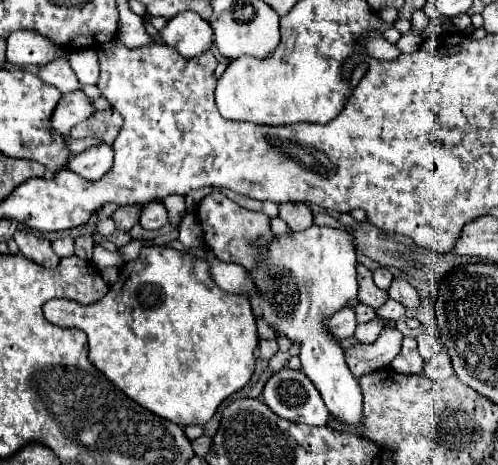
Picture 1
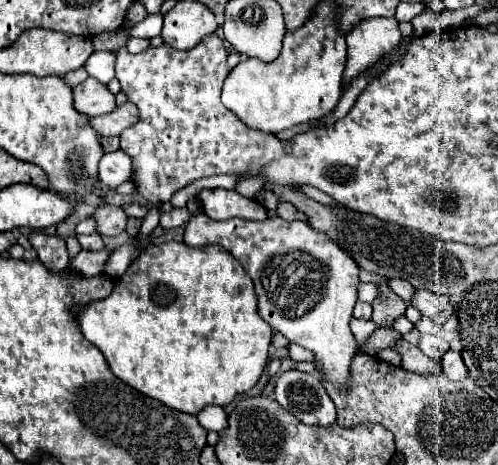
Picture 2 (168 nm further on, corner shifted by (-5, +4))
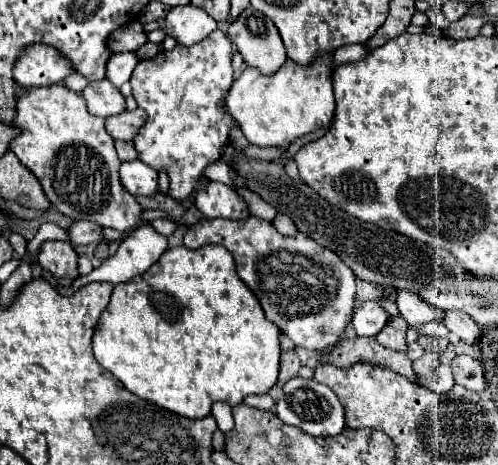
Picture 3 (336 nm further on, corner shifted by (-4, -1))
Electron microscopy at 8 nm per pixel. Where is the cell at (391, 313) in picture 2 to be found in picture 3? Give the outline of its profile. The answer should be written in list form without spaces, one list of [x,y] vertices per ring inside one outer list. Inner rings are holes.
[[[392,316],[388,324],[378,332],[376,340],[392,350],[406,350],[406,340],[404,340],[406,330],[408,330],[408,322],[402,316]]]

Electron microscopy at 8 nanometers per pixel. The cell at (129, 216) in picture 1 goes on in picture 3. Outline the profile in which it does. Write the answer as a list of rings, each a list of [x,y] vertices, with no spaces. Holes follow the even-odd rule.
[[[78,220],[74,222],[68,232],[70,232],[70,242],[72,244],[90,244],[90,242],[102,242],[104,234],[102,234],[102,226],[98,226],[96,222],[90,220]]]

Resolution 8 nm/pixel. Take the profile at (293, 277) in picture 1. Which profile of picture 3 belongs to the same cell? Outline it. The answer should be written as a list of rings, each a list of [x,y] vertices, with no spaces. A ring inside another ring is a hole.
[[[256,216],[248,220],[202,218],[188,228],[184,246],[196,250],[206,244],[222,244],[232,252],[238,276],[256,294],[266,318],[296,346],[326,350],[346,332],[354,314],[356,276],[332,250],[322,248],[316,240],[300,232],[296,236],[282,236],[272,222]]]

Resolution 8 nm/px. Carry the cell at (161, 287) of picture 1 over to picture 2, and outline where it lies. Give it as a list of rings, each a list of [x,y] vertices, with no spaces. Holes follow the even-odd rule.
[[[169,241],[163,245],[149,245],[141,257],[127,269],[127,273],[115,283],[113,293],[103,299],[103,301],[95,301],[91,305],[87,305],[87,309],[83,309],[83,313],[79,315],[79,325],[83,329],[83,335],[87,341],[91,341],[95,347],[99,347],[99,351],[105,355],[111,371],[115,373],[115,377],[119,377],[121,381],[125,381],[127,385],[131,385],[133,389],[165,403],[167,407],[173,407],[177,411],[185,411],[191,415],[197,415],[205,405],[217,403],[217,405],[227,405],[231,403],[237,395],[247,393],[261,377],[265,365],[267,365],[267,351],[273,339],[273,329],[259,317],[257,313],[257,301],[255,301],[255,289],[251,283],[251,277],[245,273],[245,269],[241,267],[241,263],[227,253],[225,249],[221,249],[219,245],[209,245],[209,247],[189,247],[185,243],[177,243],[177,241]]]

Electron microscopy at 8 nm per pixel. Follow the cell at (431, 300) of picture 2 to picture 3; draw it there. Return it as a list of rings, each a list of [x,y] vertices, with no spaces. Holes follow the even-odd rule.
[[[446,310],[444,324],[450,332],[458,334],[468,344],[476,344],[482,334],[482,328],[468,314],[464,314],[460,310]]]

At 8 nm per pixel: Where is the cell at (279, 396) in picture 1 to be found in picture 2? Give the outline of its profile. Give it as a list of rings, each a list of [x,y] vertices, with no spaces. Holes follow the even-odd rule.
[[[285,371],[277,379],[275,399],[285,411],[293,413],[305,425],[327,427],[337,419],[335,405],[315,371]]]

